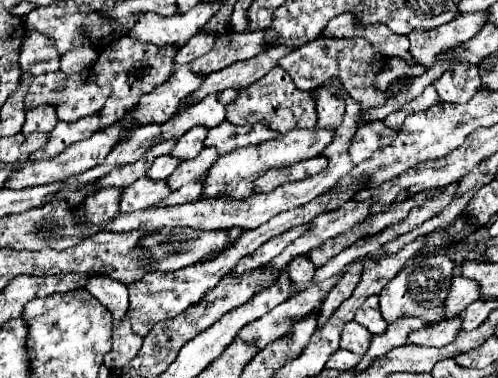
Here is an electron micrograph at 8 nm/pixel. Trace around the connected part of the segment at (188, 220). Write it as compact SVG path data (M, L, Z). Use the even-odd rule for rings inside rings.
M338 89L338 93L346 99L346 115L342 125L336 129L334 141L322 151L328 157L328 169L322 175L298 181L298 183L286 183L284 187L278 187L270 193L252 193L248 199L244 199L244 203L236 203L236 199L202 199L196 203L184 203L184 205L174 205L174 207L154 207L154 209L144 209L144 211L134 211L134 213L120 213L116 215L116 219L112 219L112 223L108 223L108 227L104 231L116 231L116 233L128 233L128 231L156 231L160 227L194 227L194 229L230 229L230 227L244 227L244 229L254 229L260 227L262 223L266 223L270 217L274 217L276 213L282 211L290 211L294 207L300 207L312 199L316 199L318 195L324 195L326 191L330 191L340 177L348 175L348 171L352 171L352 161L348 159L348 143L352 141L352 135L356 133L358 125L358 113L360 113L360 105L356 101L352 101L348 97L348 93L344 89Z

